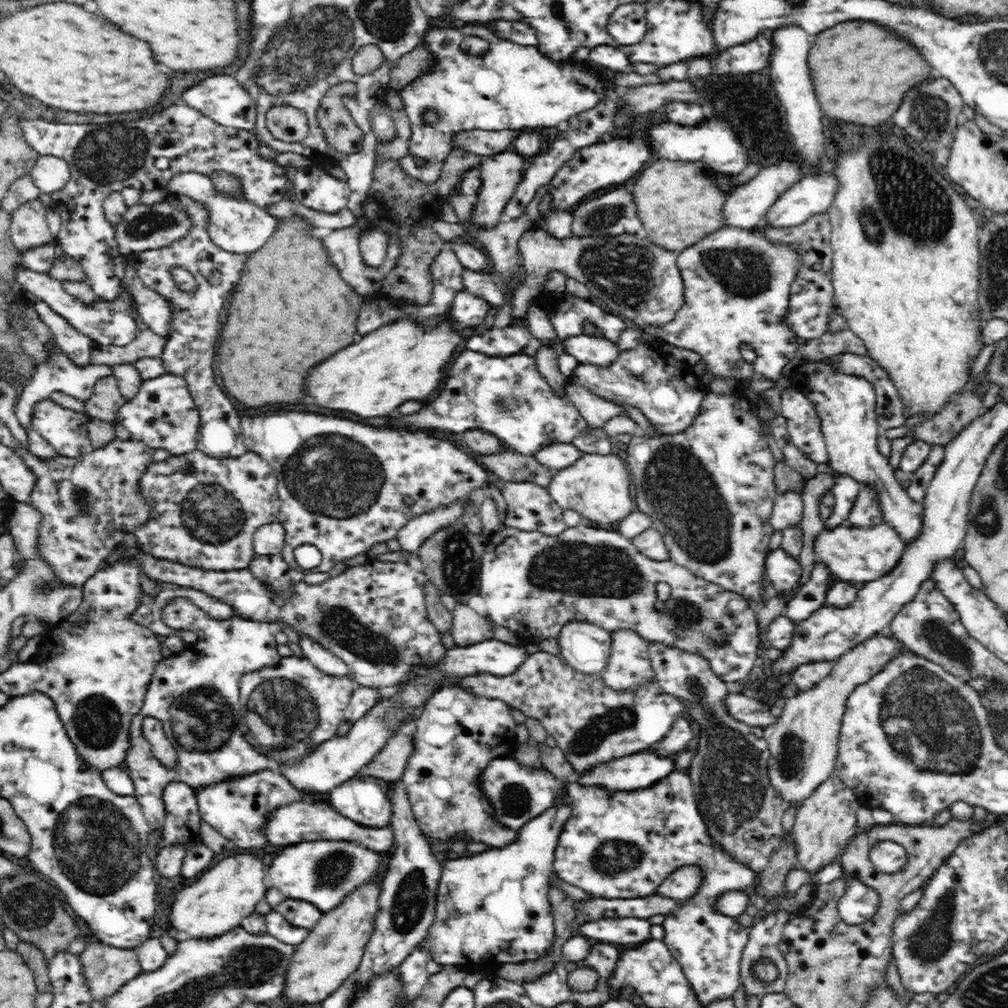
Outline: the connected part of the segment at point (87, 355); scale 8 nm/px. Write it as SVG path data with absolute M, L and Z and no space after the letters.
M37 299L32 305L34 312L41 319L50 333L54 335L55 344L64 352L76 367L86 368L91 364L94 342L85 335L79 334L66 319L43 300Z

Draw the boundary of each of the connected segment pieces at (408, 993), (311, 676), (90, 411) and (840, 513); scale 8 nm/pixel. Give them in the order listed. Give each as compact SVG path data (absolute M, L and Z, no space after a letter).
M415 949L399 964L400 976L405 981L405 1002L412 1004L413 1000L422 992L422 986L426 986L428 977L426 962L429 961L428 953Z
M282 656L278 665L266 666L246 673L241 677L240 695L244 707L246 728L259 746L278 761L279 766L290 764L309 755L316 746L336 737L336 730L342 721L342 712L349 705L352 693L357 685L350 676L325 674L318 670L311 660L304 656Z
M108 375L96 381L93 396L85 404L85 413L92 419L116 422L118 410L124 403L124 398L119 395L116 377Z
M834 470L824 474L829 474L834 479L834 486L831 488L834 495L833 511L823 521L826 528L833 528L845 523L862 486L854 478L836 473Z

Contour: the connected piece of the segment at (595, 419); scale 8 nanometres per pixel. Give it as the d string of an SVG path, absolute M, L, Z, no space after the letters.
M565 386L564 391L582 417L588 423L588 427L593 429L603 428L605 422L618 416L620 408L613 406L595 394L590 394L590 390L582 390L582 386Z

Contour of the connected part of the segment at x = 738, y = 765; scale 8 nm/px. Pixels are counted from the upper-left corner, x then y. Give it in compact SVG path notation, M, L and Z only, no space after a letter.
M649 643L650 664L653 666L654 678L664 692L687 702L690 716L700 726L700 746L696 758L692 760L689 777L693 782L698 811L702 819L706 818L706 826L710 826L710 834L722 842L724 851L730 850L738 862L746 862L746 867L761 873L769 866L769 860L783 842L781 828L782 817L787 810L781 795L774 790L769 779L770 751L763 737L763 729L740 722L728 713L724 705L729 692L726 683L711 669L711 664L696 653L676 649L674 646Z

